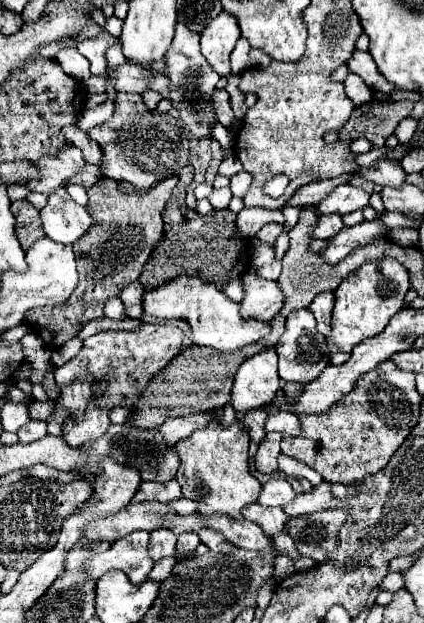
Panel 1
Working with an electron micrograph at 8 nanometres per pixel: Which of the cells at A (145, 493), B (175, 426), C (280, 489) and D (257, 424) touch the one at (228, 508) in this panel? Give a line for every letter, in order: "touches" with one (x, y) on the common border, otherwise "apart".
A: touches (179, 486)
B: touches (196, 430)
C: touches (259, 493)
D: touches (245, 430)

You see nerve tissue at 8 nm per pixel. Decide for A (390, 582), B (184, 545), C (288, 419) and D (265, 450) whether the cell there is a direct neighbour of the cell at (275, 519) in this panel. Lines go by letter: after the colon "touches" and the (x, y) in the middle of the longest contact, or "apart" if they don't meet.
A: apart
B: apart
C: apart
D: apart

